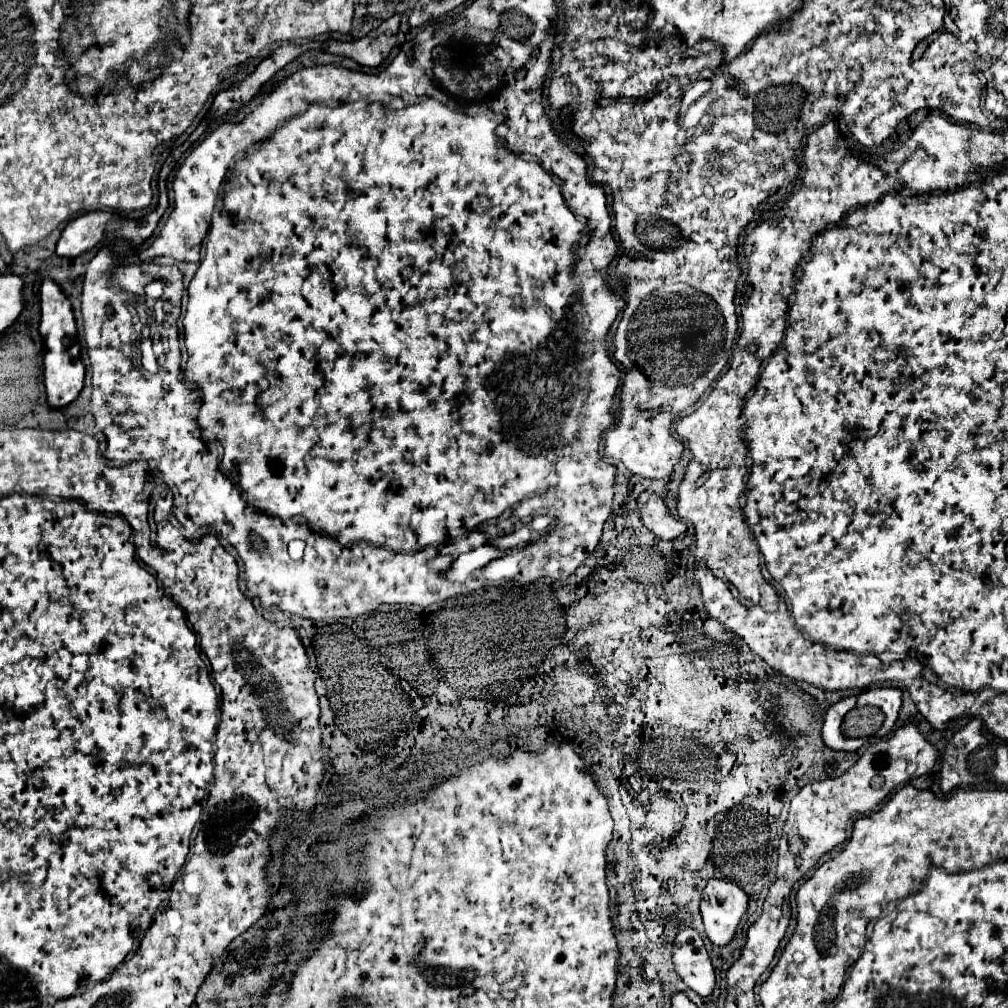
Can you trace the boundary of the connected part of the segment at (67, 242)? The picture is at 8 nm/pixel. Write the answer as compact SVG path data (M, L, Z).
M105 211L79 215L63 229L55 253L59 257L77 257L93 249L99 241L103 241L109 219L111 219L111 213L105 213Z

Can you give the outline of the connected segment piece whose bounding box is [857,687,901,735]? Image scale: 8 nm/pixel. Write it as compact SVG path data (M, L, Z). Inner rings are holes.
M893 687L863 691L857 695L857 707L865 707L865 705L873 705L883 711L885 723L881 727L883 727L883 733L887 735L893 729L897 715L899 715L899 709L901 709L901 691L893 689Z

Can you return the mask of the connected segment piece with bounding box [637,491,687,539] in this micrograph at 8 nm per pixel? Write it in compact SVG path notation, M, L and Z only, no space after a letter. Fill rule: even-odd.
M643 491L637 497L641 523L661 539L675 539L687 531L687 525L669 515L663 499L653 491Z

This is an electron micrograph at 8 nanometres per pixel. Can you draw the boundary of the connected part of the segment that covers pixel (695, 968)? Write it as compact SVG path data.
M683 927L677 933L673 943L673 965L679 977L693 991L697 991L701 997L711 995L715 987L715 971L703 939L695 929Z

